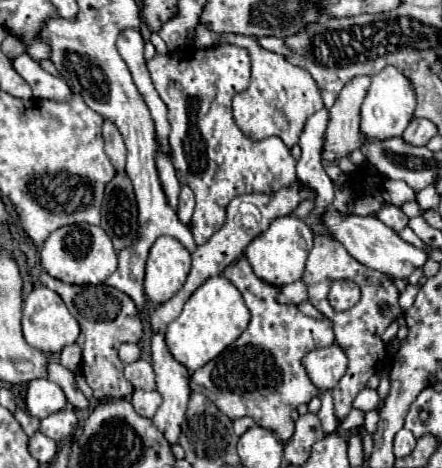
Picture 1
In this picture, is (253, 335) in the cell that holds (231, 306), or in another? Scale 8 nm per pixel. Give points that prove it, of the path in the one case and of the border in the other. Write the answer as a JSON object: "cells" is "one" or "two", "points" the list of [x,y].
{"cells":"two","points":[[219,356],[241,336],[241,333],[247,328],[251,320],[251,312],[247,309],[243,296],[231,281],[223,277],[223,274]]}

